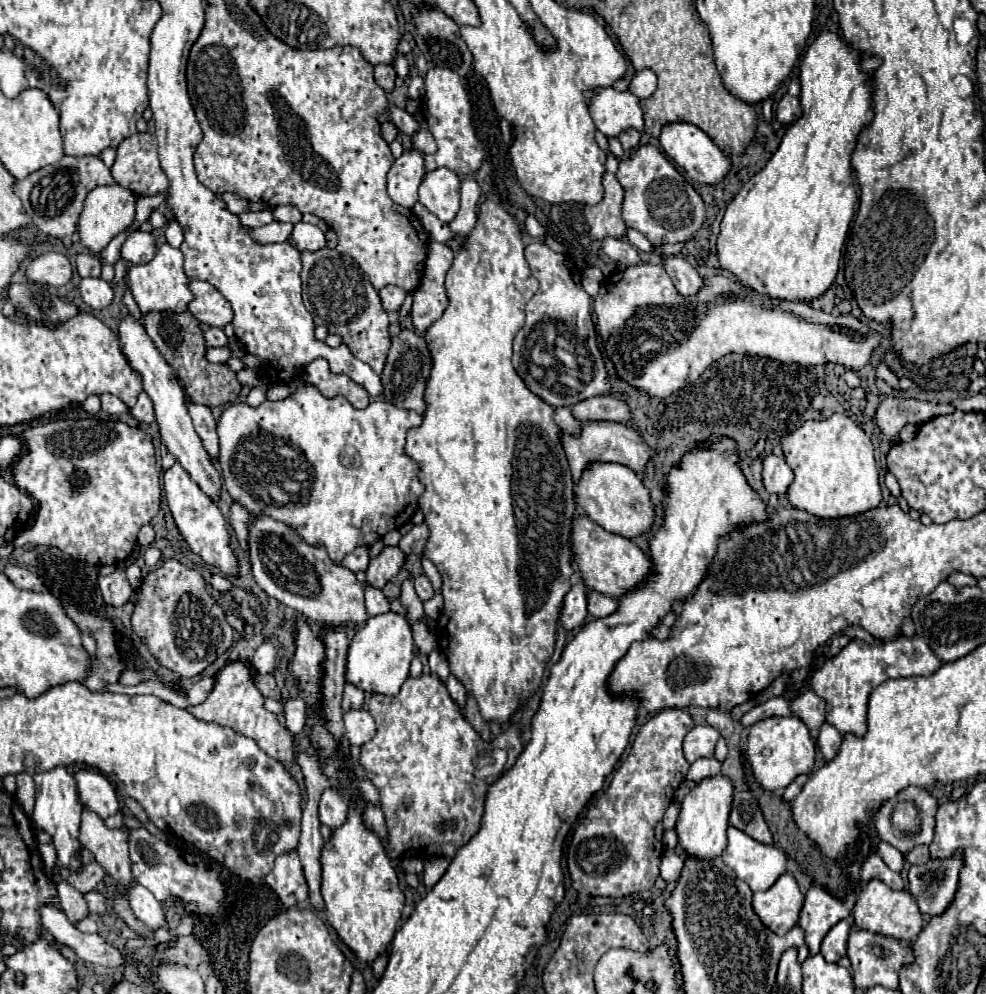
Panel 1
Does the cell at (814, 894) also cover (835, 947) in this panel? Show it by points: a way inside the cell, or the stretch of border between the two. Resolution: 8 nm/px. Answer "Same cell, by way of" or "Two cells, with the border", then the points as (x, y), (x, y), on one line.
Two cells, with the border (820, 953), (822, 940), (830, 931), (830, 928), (834, 924), (838, 924), (840, 920), (850, 920)

